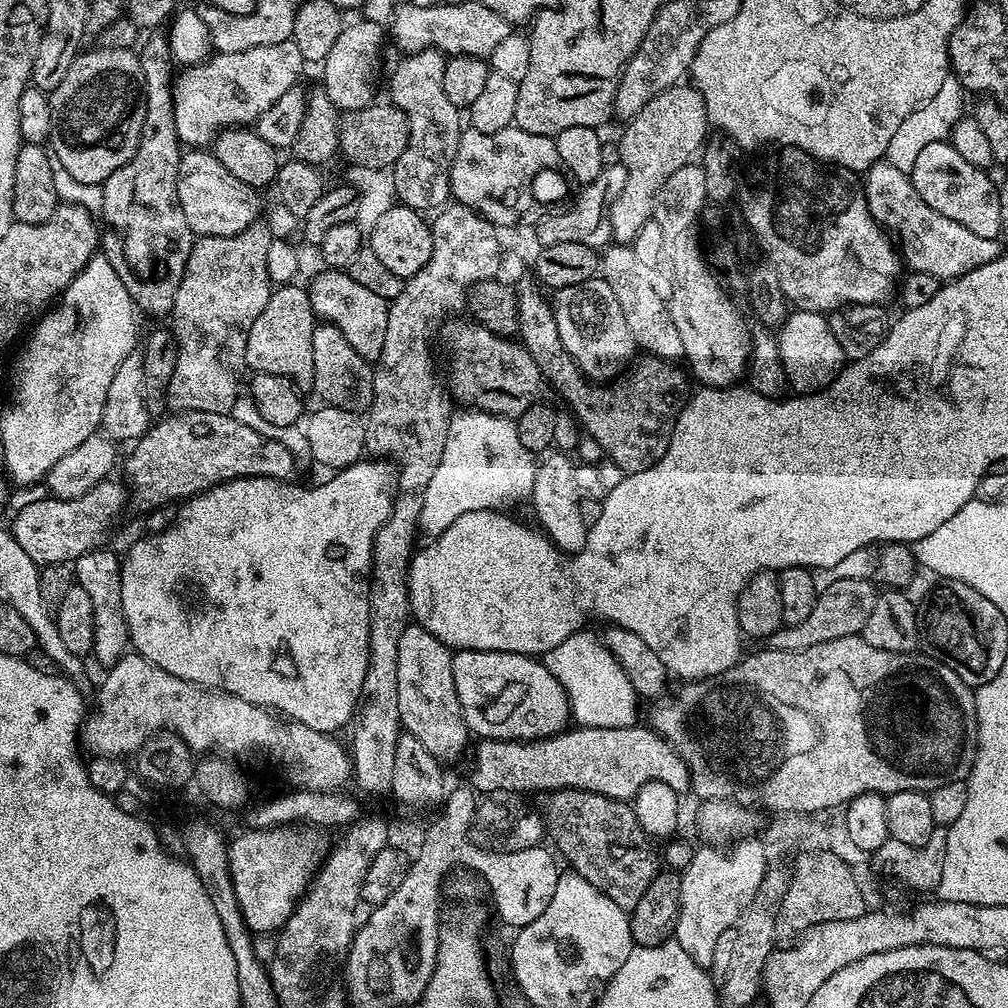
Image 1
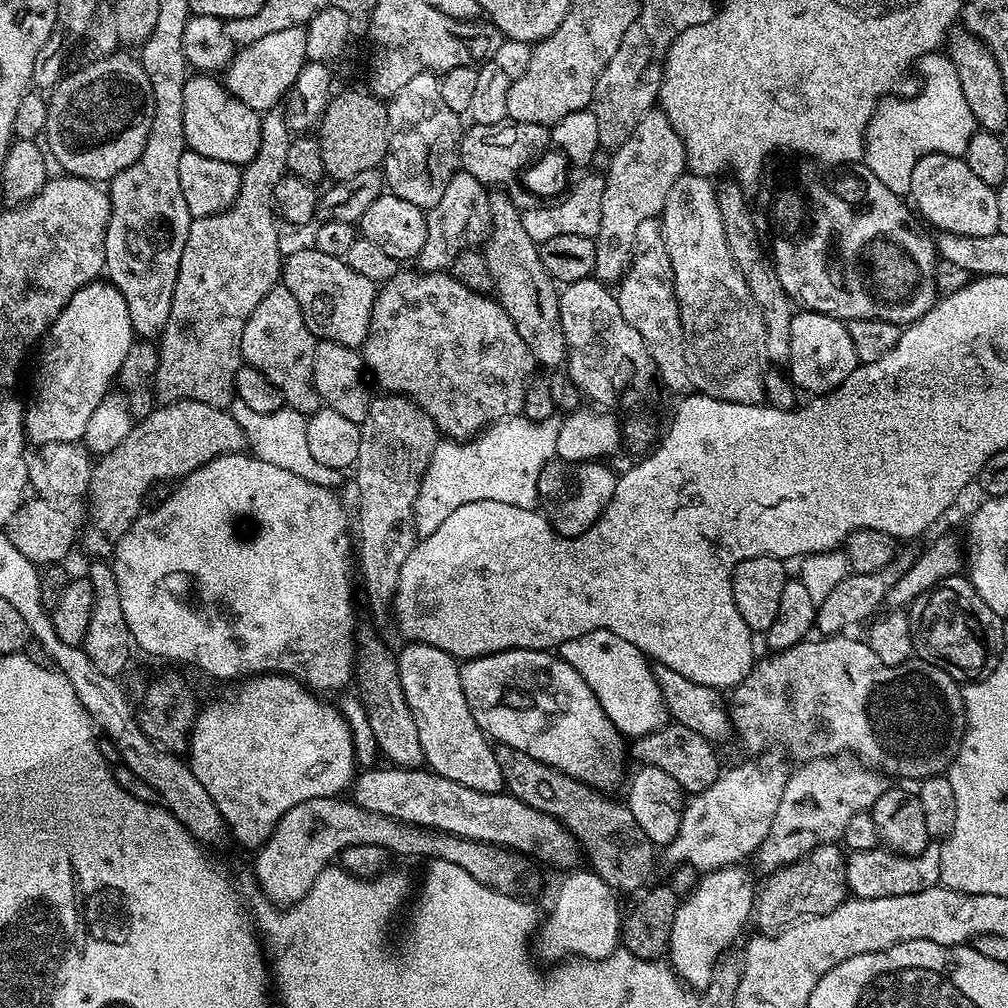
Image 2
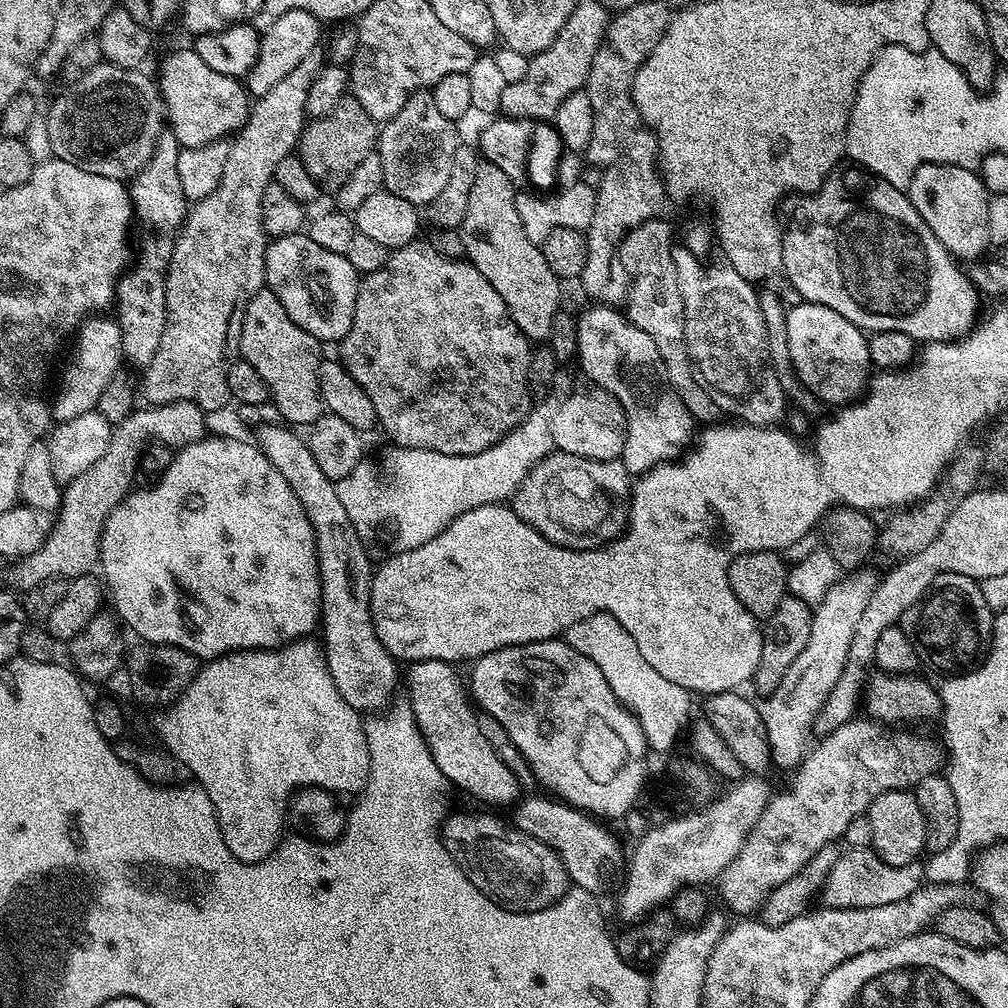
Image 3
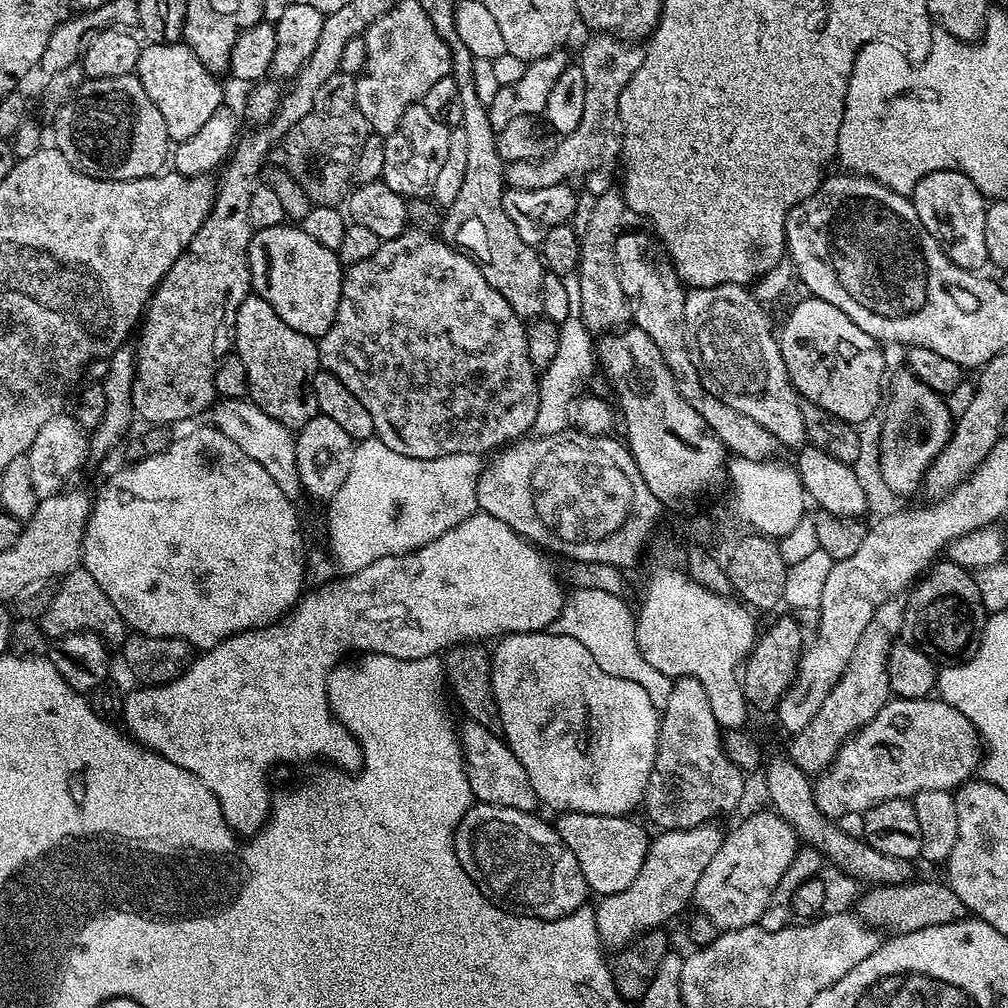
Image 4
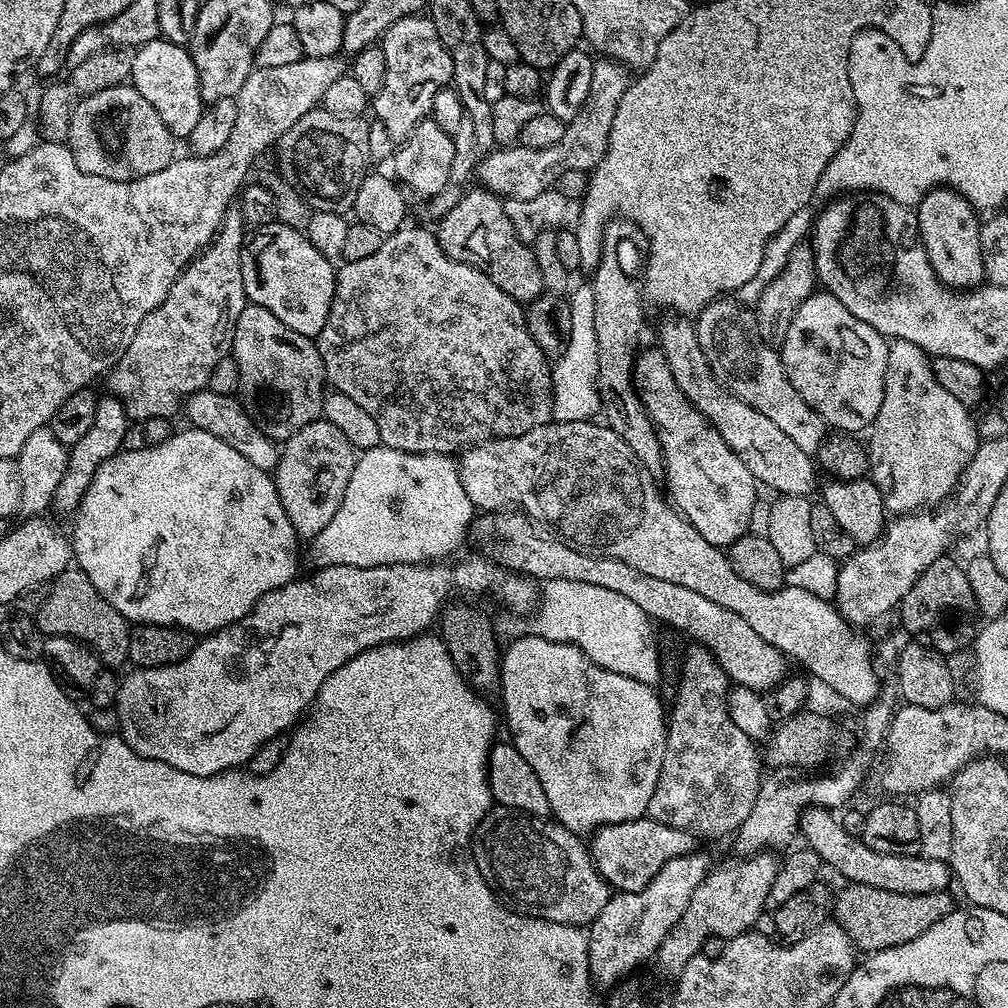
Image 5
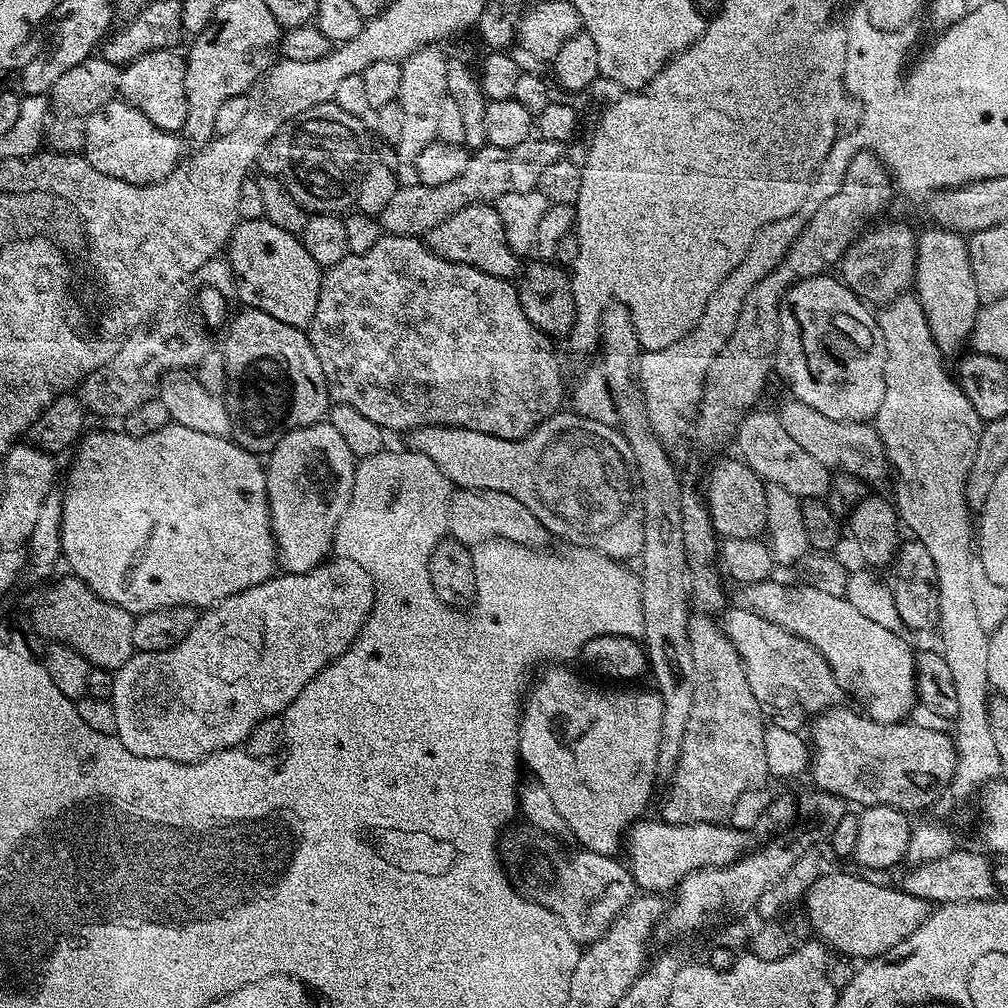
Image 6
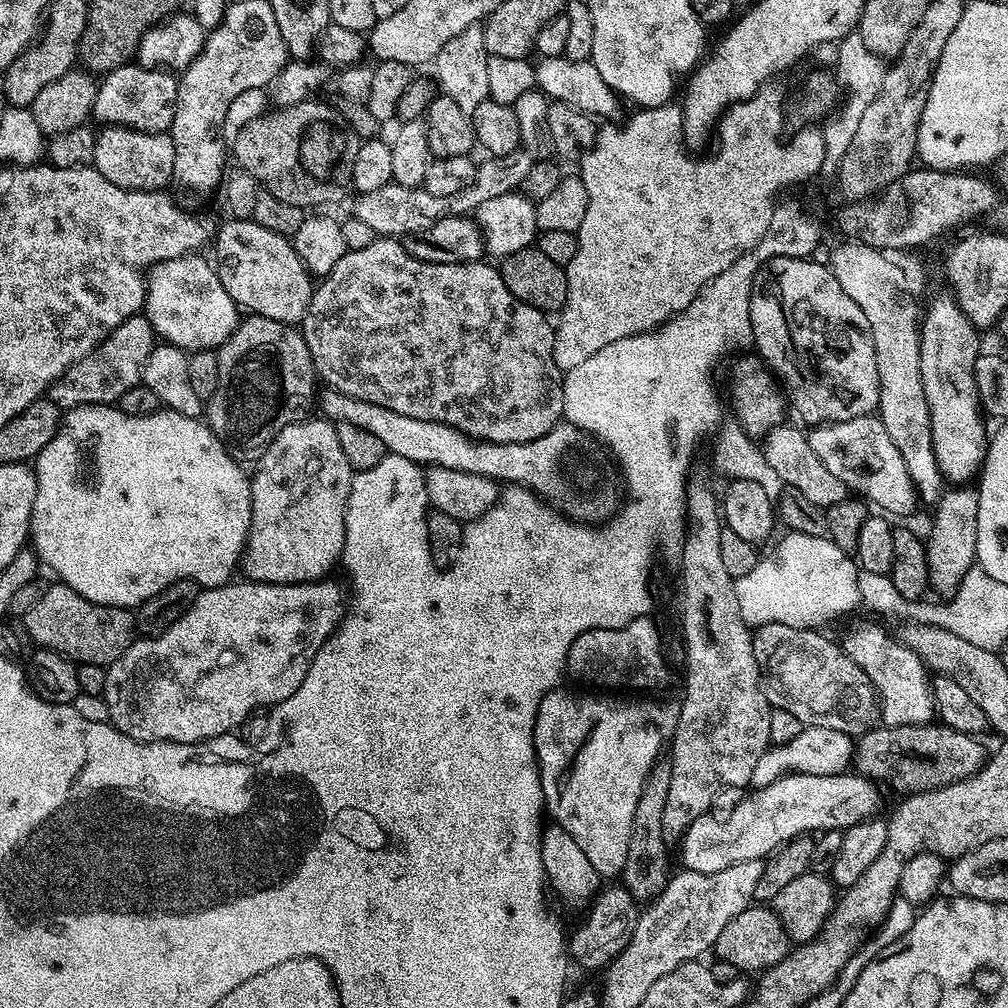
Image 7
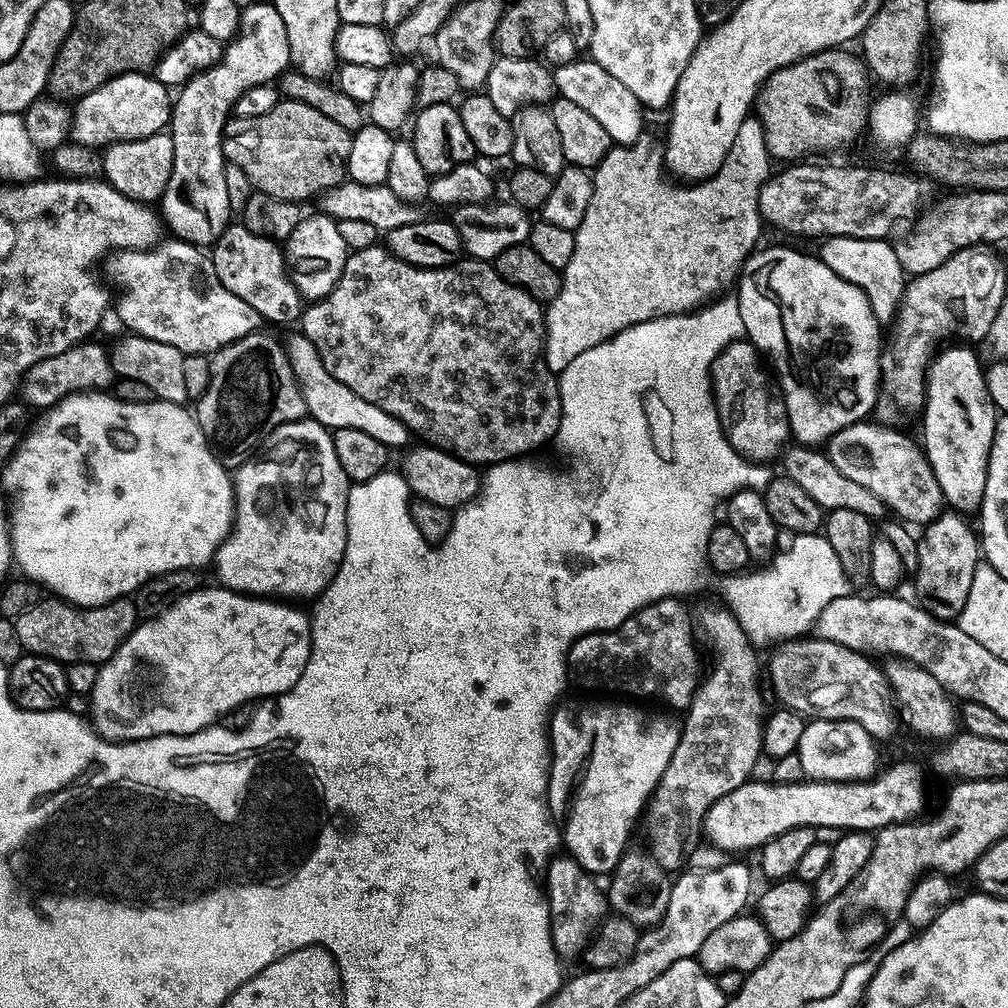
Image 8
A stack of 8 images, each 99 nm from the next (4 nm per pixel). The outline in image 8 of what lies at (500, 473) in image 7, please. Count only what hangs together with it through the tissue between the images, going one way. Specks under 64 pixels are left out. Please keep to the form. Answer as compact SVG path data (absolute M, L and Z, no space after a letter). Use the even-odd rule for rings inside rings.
M299 330L293 332L293 336L286 340L286 351L294 378L308 407L307 415L329 430L363 430L365 434L370 434L370 438L378 438L378 442L382 442L389 450L403 449L409 443L407 440L410 440L408 427L398 422L394 414L386 414L386 410L374 406L374 402L366 402L366 398L358 398L350 386L338 382L338 378L334 378L334 374L322 366L322 358L318 350L314 350L314 342L310 342L310 338L306 338Z

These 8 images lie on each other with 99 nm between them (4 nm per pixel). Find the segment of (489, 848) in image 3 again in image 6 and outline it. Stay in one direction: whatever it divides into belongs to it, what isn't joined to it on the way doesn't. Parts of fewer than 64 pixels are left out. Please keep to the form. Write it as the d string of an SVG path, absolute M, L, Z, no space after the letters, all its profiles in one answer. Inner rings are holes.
M512 826L503 833L498 845L504 871L513 885L527 899L535 900L544 908L549 908L560 919L564 929L575 940L577 945L587 946L603 936L608 927L614 922L616 915L637 895L636 881L632 879L632 873L628 871L619 859L603 856L597 852L576 850L580 852L556 852L560 848L561 841L555 836L549 836L547 832L539 832L531 826L516 828Z

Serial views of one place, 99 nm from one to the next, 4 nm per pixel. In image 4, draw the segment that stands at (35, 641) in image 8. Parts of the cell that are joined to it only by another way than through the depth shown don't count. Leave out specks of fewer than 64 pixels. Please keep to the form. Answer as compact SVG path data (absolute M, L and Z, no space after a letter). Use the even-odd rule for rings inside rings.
M83 566L73 568L57 583L57 594L38 623L49 638L69 636L75 632L92 632L95 636L101 636L109 646L123 645L130 632L114 602L106 598L106 590L98 586L94 574L90 574Z

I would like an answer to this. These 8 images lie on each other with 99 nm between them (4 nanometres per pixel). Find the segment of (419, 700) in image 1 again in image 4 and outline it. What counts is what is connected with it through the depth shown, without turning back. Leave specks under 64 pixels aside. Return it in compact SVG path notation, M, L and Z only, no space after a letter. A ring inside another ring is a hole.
M465 719L463 723L464 728L462 724L459 729L460 742L473 797L485 804L497 804L503 808L535 813L538 808L536 791L534 786L530 786L530 778L512 749L497 733L478 726L478 722Z

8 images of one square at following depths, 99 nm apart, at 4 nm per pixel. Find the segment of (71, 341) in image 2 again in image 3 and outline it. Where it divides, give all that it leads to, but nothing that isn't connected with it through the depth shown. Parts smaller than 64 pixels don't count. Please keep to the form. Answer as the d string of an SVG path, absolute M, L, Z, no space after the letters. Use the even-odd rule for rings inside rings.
M96 314L84 321L75 333L76 349L72 352L72 361L64 368L60 376L60 389L50 400L50 411L53 421L59 422L78 418L78 414L86 414L95 409L98 398L102 398L102 390L106 390L106 382L114 378L120 371L124 360L122 354L122 334L118 330L115 319L107 315Z

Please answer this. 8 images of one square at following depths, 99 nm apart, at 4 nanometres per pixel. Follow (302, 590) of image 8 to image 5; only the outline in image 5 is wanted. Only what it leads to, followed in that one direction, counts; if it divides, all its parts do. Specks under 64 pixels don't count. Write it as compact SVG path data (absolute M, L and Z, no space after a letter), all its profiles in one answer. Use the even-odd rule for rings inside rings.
M323 418L302 426L298 434L283 441L274 469L274 479L280 501L297 537L315 538L319 532L326 530L330 518L334 518L346 494L346 486L357 459L357 449L346 442L346 437L338 431L338 426Z

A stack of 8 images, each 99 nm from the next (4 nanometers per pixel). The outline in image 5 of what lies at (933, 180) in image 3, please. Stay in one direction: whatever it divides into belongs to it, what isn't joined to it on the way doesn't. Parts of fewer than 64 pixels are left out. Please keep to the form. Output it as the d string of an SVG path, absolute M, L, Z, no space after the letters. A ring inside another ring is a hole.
M937 186L915 205L916 227L930 266L948 290L971 290L984 280L984 263L980 254L980 225L977 209L959 192Z

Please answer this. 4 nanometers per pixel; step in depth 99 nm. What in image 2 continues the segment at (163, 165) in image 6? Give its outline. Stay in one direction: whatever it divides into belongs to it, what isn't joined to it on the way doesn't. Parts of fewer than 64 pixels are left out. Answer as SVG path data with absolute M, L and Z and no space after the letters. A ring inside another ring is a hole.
M135 55L107 56L72 71L51 89L47 97L48 117L44 127L44 136L48 140L46 148L58 158L61 169L67 175L93 182L107 182L122 174L126 166L134 166L134 162L138 162L142 149L146 147L146 138L150 138L150 122L154 114L150 78L146 78L146 70L142 70Z

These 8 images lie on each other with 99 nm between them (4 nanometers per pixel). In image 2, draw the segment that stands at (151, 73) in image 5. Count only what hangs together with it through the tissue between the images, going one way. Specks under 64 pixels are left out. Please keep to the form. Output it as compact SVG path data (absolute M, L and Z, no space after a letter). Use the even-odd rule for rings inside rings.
M212 74L189 75L186 86L182 90L182 130L185 145L191 151L202 154L206 158L218 158L222 162L230 162L237 166L249 164L258 154L260 145L261 113L255 112L246 102L234 98L223 83Z

